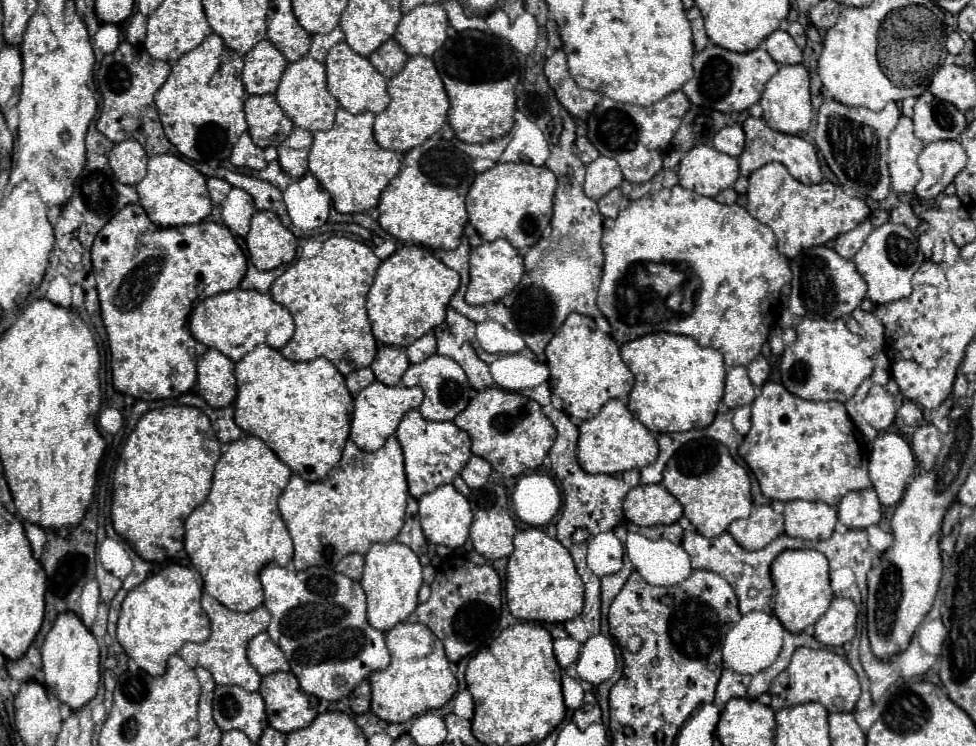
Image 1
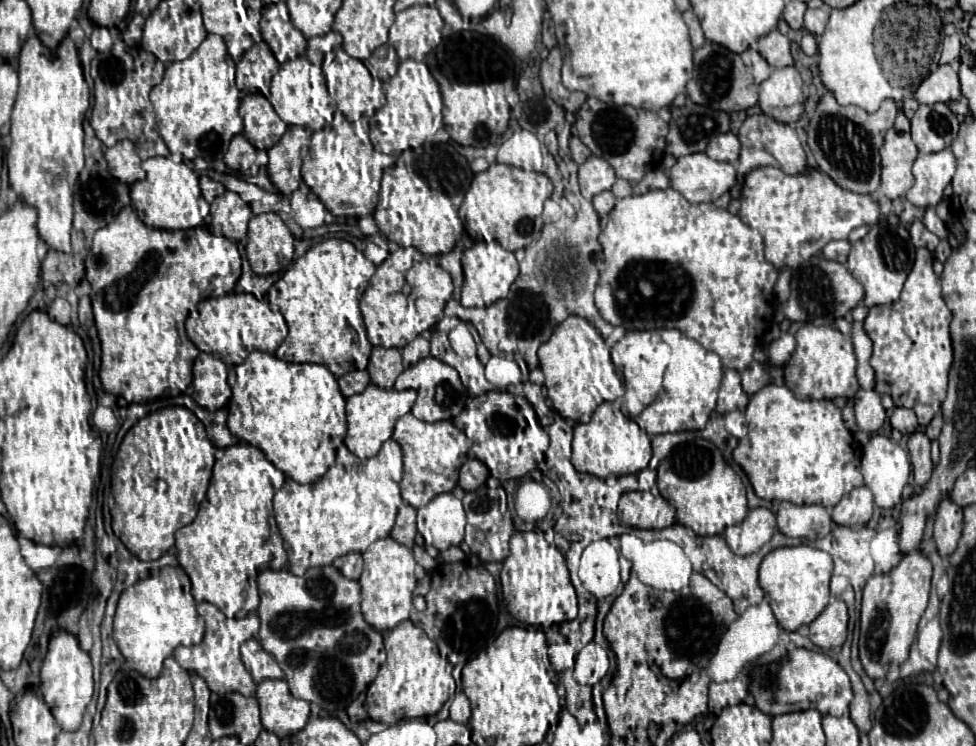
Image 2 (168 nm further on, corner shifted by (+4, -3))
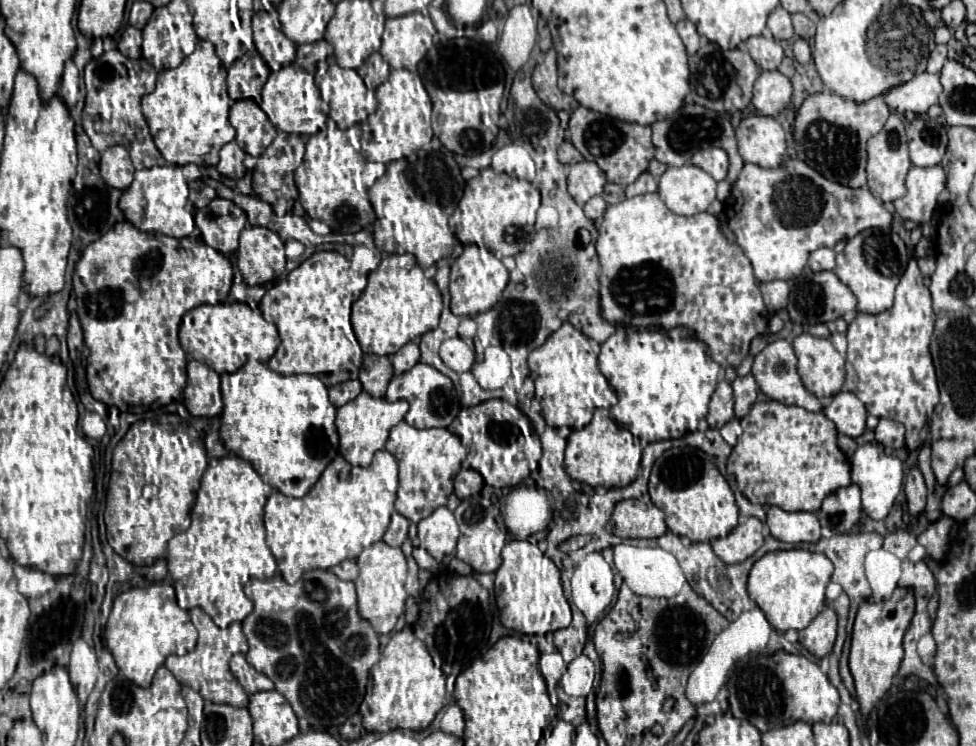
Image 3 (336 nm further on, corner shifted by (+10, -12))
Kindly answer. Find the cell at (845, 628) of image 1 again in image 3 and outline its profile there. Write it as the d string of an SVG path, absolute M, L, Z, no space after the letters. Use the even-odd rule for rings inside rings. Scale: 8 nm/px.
M826 606L804 630L800 630L800 644L814 654L816 658L824 658L832 652L836 640L836 612Z

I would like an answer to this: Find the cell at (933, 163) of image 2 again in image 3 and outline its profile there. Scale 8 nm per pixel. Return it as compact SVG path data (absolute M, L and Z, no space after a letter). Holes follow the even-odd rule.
M912 166L906 176L908 194L894 200L894 208L904 220L926 224L932 218L936 198L944 190L944 186L946 186L946 174L940 166L932 168Z

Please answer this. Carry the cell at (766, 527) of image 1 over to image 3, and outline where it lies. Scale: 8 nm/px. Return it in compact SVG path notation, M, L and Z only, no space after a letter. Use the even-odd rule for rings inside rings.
M758 518L742 520L728 536L710 540L712 550L726 564L744 562L762 546L762 542L764 534L762 534L762 522Z

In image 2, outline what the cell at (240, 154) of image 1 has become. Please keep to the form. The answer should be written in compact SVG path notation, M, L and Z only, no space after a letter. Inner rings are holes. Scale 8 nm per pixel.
M236 135L230 141L230 149L224 155L224 163L232 169L238 171L242 175L256 175L258 173L258 165L256 165L256 149L242 137Z

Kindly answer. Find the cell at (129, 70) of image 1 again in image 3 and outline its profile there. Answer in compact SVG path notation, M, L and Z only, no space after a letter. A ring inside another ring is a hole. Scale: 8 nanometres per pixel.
M118 50L104 52L100 58L94 58L86 64L84 84L86 84L86 104L82 110L82 128L92 140L92 146L98 152L104 152L108 146L124 146L134 162L134 168L152 168L164 166L166 160L154 146L148 124L140 110L140 100L144 94L154 90L158 72L144 58L132 60L122 56Z

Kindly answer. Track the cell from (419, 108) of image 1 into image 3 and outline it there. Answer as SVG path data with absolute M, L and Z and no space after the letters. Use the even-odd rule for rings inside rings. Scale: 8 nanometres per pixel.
M390 66L390 76L384 84L380 84L376 88L376 98L378 98L378 110L374 114L370 114L366 121L370 130L362 130L361 134L361 149L364 158L368 158L372 162L378 160L384 164L398 160L398 158L406 158L412 152L426 146L436 136L432 130L432 100L430 100L426 86L418 73L418 66L416 66L416 72Z

